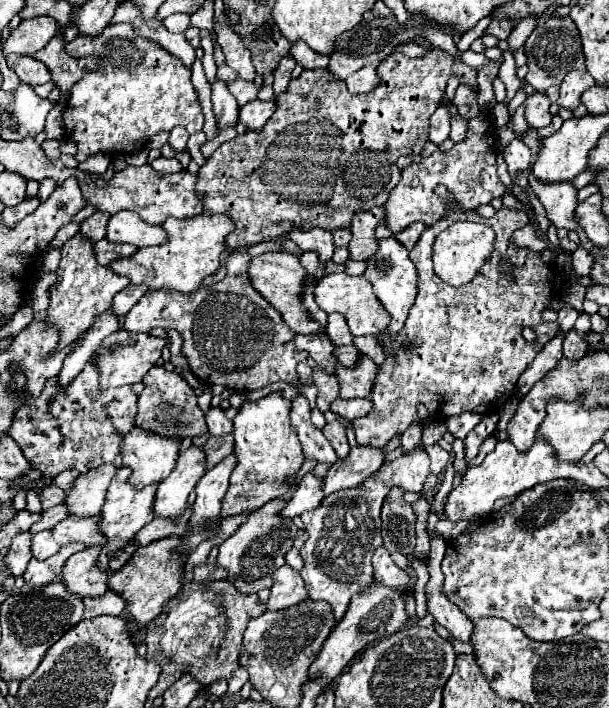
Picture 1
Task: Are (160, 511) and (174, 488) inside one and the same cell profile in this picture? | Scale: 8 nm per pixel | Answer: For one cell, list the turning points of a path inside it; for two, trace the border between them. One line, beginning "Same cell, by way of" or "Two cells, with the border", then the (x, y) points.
Same cell, by way of (171, 500)

